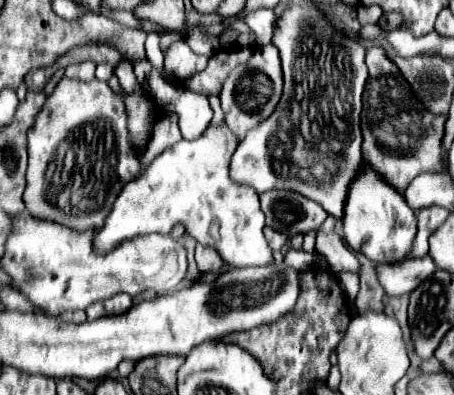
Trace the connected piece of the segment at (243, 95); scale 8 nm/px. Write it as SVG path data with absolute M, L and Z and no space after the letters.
M273 44L257 46L249 62L239 64L223 84L219 98L221 98L221 108L225 112L227 128L239 140L243 140L247 130L255 128L257 124L261 124L271 116L271 112L277 108L281 100L281 92L283 92L283 72L281 72L281 58L277 48Z

